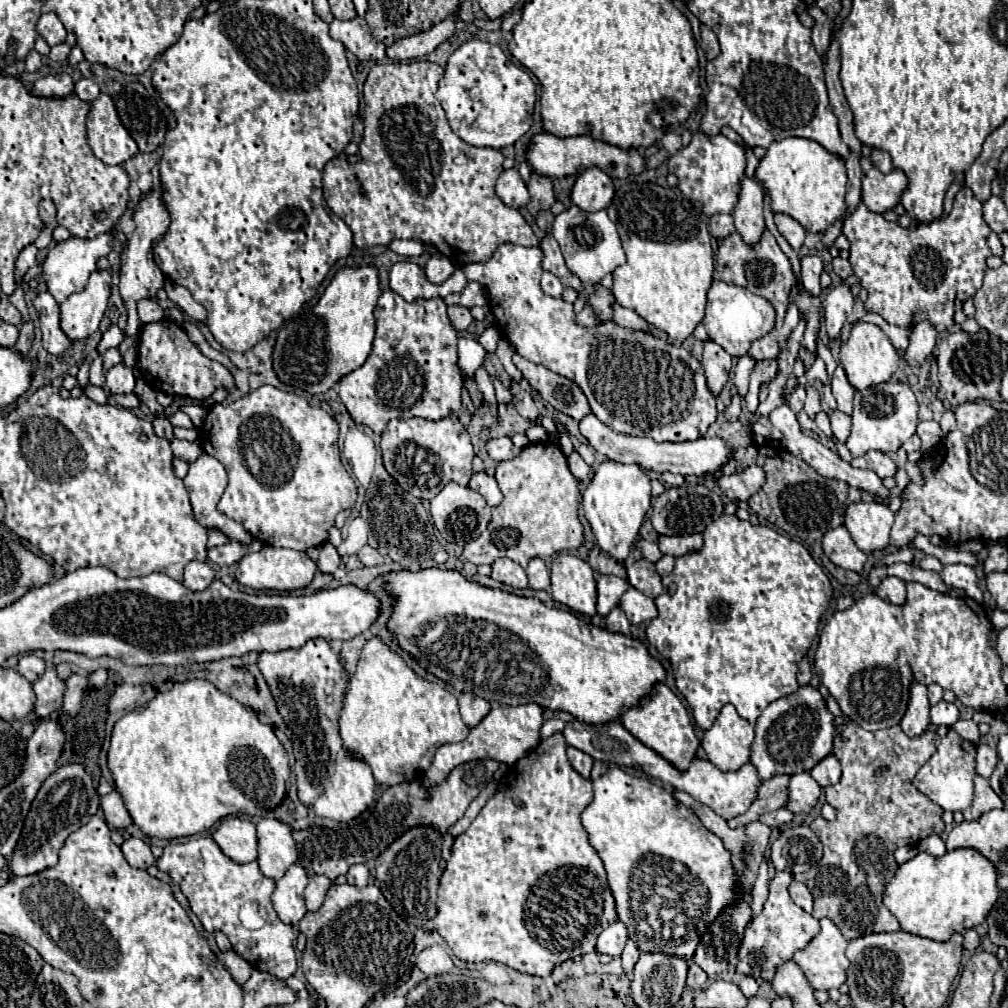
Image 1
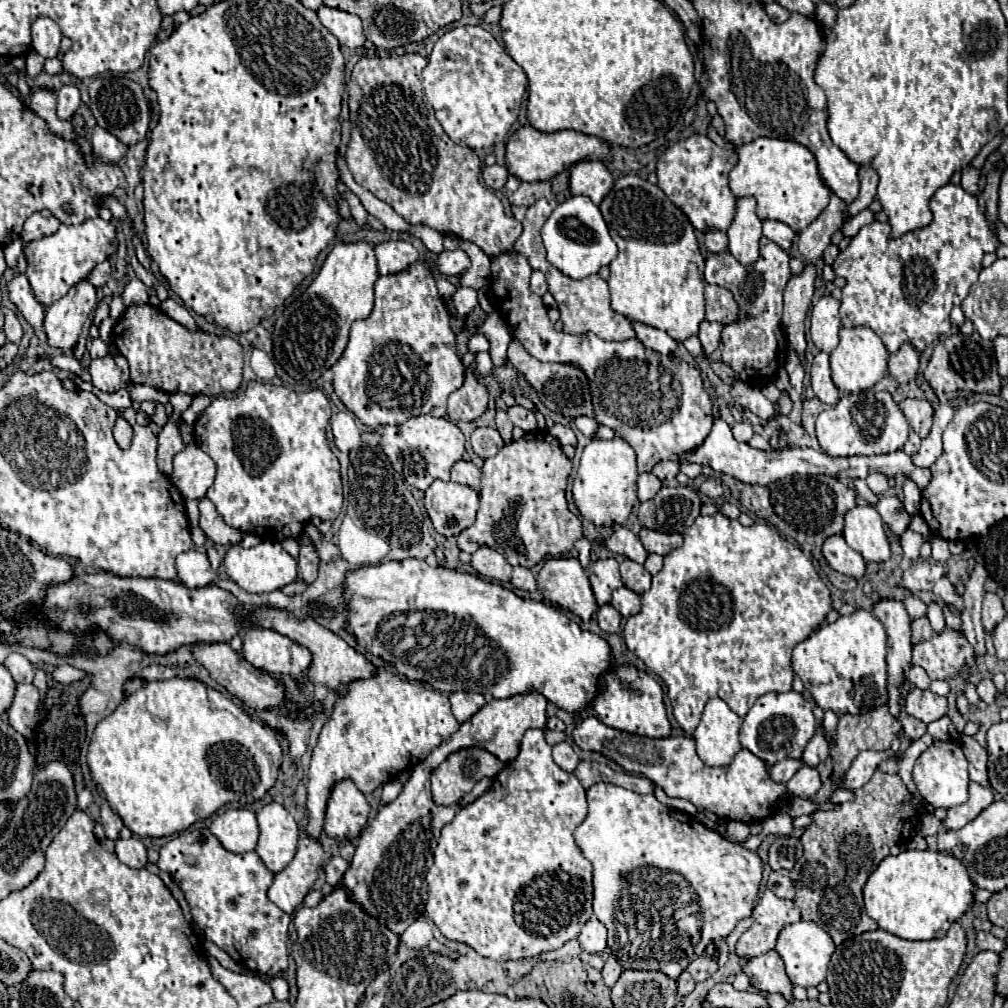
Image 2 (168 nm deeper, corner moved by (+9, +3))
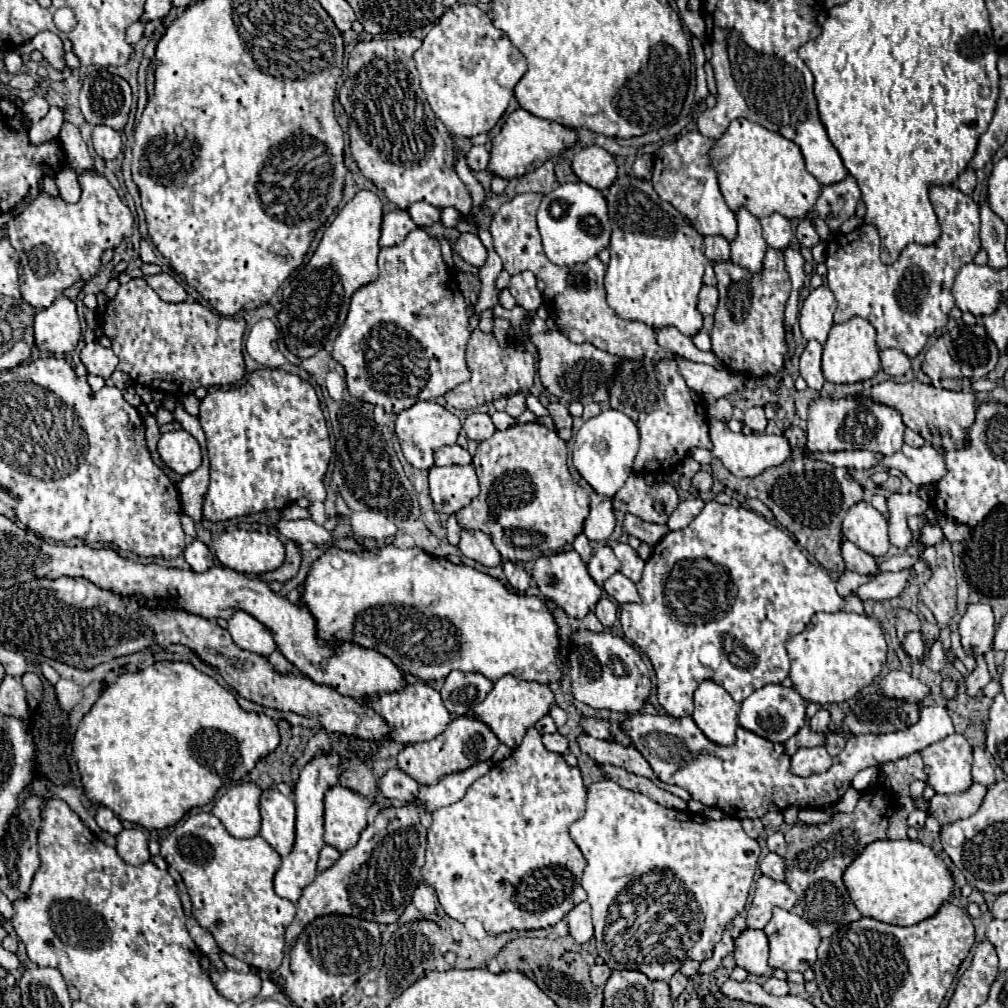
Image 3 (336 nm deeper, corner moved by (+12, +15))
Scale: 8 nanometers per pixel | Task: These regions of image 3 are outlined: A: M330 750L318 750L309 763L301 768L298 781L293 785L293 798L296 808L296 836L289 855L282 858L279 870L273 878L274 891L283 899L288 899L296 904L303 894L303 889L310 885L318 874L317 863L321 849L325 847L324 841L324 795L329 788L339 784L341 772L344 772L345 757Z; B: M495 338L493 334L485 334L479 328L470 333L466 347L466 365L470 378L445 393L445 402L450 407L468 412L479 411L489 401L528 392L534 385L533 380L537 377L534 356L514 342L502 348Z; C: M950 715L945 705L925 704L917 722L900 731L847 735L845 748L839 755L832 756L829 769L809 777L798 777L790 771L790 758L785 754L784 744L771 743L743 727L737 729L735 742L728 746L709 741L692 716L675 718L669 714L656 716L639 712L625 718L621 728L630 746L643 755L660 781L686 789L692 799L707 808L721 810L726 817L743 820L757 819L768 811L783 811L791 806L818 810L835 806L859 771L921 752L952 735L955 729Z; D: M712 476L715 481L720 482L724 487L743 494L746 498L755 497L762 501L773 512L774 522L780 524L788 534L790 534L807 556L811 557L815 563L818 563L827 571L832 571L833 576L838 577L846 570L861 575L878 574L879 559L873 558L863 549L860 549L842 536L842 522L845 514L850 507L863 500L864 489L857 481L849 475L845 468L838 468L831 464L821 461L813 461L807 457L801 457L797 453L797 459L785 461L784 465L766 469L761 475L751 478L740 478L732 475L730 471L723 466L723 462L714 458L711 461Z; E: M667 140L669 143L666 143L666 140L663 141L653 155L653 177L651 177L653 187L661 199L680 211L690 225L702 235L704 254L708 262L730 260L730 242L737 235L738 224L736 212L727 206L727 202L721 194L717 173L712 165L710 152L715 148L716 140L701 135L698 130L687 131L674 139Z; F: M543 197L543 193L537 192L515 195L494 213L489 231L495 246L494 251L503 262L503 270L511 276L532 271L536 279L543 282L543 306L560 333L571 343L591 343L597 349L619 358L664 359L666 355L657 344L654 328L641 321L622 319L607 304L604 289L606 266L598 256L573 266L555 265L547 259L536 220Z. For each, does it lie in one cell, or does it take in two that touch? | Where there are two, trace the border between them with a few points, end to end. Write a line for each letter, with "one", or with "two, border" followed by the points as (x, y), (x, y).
A: one
B: one
C: one
D: two, border (843, 537), (839, 541), (839, 551), (846, 569)
E: two, border (704, 238), (709, 234), (720, 234), (730, 241)
F: one

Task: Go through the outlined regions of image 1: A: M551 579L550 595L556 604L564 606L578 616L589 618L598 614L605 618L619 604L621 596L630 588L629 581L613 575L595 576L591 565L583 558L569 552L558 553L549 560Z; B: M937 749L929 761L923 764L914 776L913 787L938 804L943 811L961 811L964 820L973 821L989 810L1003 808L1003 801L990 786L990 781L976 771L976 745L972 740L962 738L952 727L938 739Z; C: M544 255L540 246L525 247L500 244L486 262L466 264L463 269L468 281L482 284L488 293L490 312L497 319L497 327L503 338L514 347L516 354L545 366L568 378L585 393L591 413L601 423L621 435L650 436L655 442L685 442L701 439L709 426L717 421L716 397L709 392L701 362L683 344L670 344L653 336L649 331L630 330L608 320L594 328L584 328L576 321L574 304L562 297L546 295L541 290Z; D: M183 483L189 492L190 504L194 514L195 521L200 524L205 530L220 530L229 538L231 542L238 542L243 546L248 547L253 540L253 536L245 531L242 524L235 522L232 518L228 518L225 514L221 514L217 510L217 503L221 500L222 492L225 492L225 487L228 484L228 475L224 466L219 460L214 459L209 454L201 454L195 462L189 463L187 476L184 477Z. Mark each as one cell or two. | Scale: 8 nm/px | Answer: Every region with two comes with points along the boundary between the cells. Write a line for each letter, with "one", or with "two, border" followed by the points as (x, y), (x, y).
A: two, border (596, 576), (596, 595), (596, 613)
B: two, border (977, 774), (973, 778), (973, 799), (962, 812)
C: one
D: one

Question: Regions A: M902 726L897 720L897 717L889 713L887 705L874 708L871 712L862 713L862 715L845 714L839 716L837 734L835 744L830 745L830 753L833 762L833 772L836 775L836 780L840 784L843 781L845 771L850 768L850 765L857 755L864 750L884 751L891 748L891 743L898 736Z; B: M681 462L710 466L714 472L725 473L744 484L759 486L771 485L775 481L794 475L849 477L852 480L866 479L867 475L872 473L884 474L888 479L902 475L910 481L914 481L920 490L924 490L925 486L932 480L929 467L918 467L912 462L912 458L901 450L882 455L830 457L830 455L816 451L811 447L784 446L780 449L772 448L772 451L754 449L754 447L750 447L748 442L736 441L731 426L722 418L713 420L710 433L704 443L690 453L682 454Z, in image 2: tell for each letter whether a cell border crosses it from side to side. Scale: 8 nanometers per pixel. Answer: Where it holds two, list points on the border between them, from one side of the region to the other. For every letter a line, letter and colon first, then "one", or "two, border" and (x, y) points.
A: one
B: one

